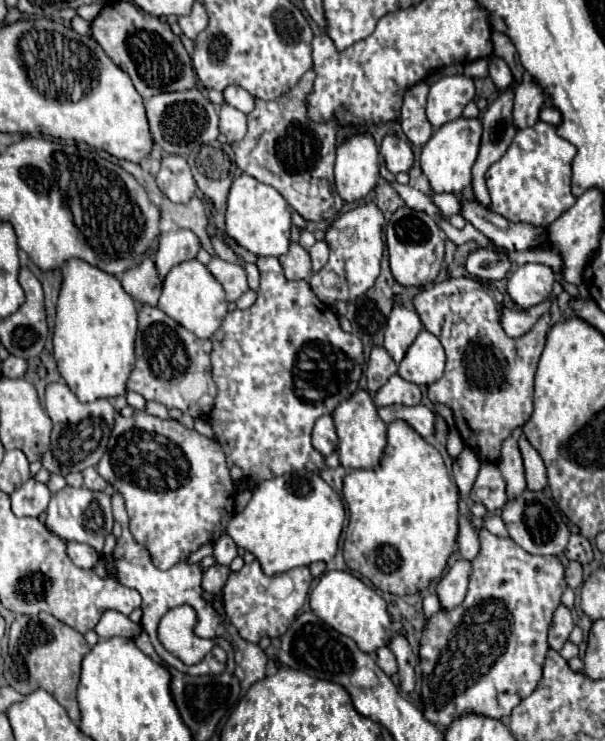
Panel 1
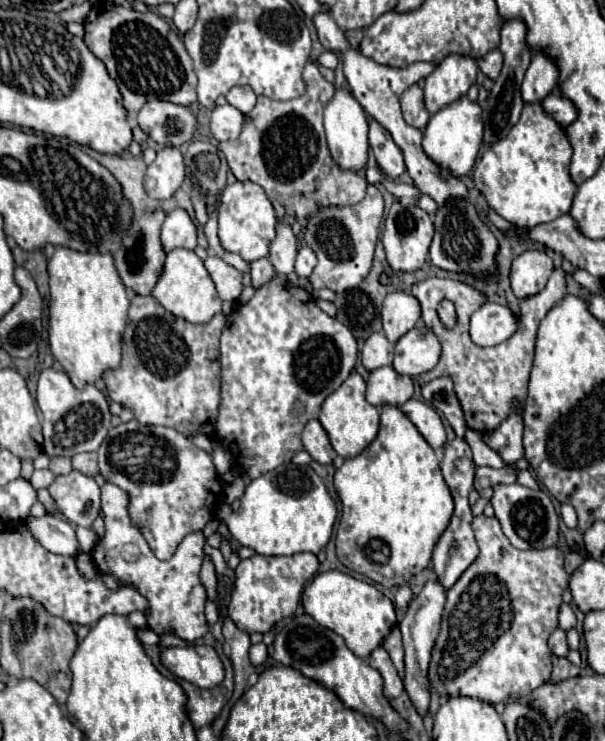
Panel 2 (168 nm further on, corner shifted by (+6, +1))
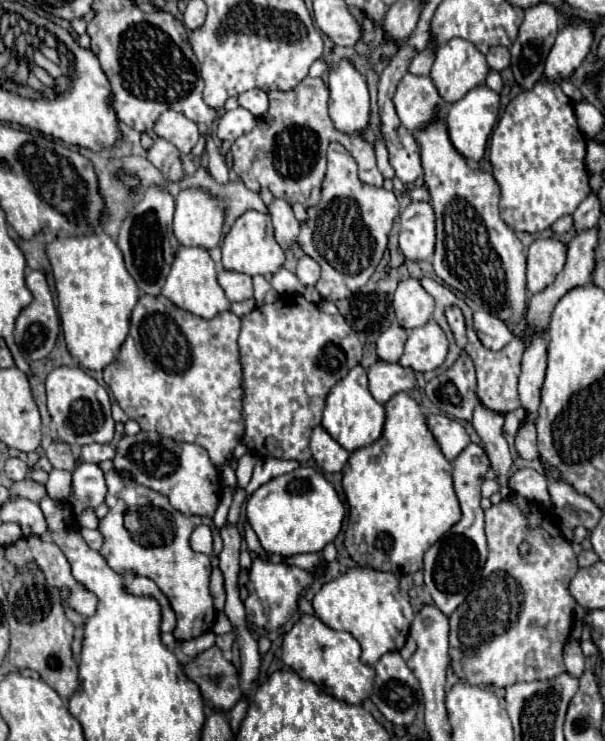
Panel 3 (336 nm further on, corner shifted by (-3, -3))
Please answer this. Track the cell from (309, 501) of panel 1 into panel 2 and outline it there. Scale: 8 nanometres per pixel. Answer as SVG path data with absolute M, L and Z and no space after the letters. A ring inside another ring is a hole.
M286 463L250 481L240 499L240 509L234 513L230 507L224 507L220 519L226 521L240 545L252 547L260 555L294 555L300 551L322 551L330 541L336 513L336 503L314 469Z

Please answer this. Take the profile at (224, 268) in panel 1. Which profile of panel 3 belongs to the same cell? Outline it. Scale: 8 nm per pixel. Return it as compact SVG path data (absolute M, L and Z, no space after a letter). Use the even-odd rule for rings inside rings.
M221 269L217 273L217 281L219 281L221 289L225 291L225 295L231 303L233 301L245 301L245 299L253 297L253 283L251 283L251 277L245 273Z

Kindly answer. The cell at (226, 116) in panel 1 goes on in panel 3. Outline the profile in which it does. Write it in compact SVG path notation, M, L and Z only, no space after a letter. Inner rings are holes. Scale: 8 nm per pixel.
M237 107L233 111L225 111L221 117L219 117L219 125L217 125L217 137L221 141L235 141L239 139L241 135L247 135L253 127L255 127L255 117L243 109L243 107Z

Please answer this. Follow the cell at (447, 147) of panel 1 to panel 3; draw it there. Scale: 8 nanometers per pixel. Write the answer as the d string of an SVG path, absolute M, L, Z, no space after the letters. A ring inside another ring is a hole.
M479 85L475 89L471 89L463 99L459 99L457 103L453 103L449 107L449 113L445 117L445 125L447 125L447 133L449 139L453 143L453 147L471 163L479 163L481 157L485 155L487 149L487 139L497 123L497 115L499 115L499 95L491 89L487 89L485 85Z

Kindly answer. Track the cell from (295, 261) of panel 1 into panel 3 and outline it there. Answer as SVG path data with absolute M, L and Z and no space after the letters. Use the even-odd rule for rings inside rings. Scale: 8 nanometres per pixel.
M275 199L269 205L269 215L275 227L275 241L281 245L283 251L289 251L297 243L297 235L301 229L299 221L293 215L291 205L285 203L283 199Z

